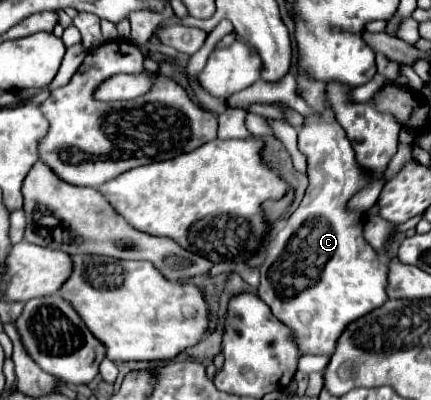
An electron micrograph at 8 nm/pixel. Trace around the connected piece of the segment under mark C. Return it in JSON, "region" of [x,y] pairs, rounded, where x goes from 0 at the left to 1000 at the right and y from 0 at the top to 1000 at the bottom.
{"region":[[[710,180],[687,190],[687,220],[696,245],[729,270],[729,290],[705,290],[705,315],[691,325],[691,375],[715,395],[715,450],[719,465],[696,505],[696,515],[673,535],[659,565],[640,580],[640,590],[622,610],[622,640],[603,665],[603,715],[599,740],[626,765],[631,785],[664,815],[673,815],[682,835],[682,855],[691,855],[691,875],[701,885],[770,885],[784,840],[817,800],[854,785],[858,775],[886,765],[896,740],[896,680],[900,665],[886,660],[872,630],[840,595],[840,535],[803,530],[807,495],[835,475],[854,440],[821,400],[821,375],[803,330],[775,290],[775,275],[761,260],[756,205],[724,200]]]}

